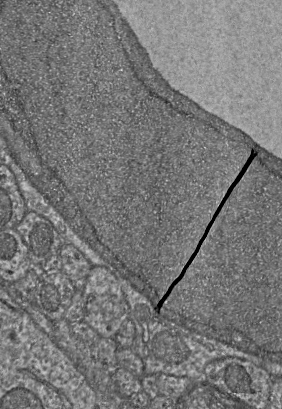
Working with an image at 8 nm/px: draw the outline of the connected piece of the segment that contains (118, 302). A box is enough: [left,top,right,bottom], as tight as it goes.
[82,266,129,338]

